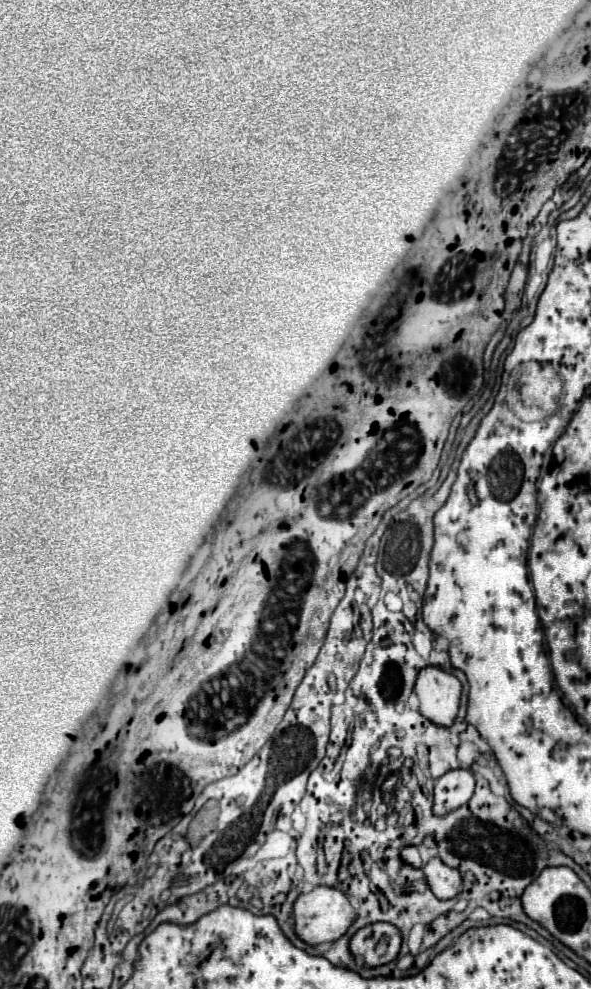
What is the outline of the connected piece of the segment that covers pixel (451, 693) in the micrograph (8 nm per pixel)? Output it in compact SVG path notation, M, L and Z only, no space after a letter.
M424 667L414 687L420 699L420 713L440 727L450 727L458 715L462 685L440 667Z

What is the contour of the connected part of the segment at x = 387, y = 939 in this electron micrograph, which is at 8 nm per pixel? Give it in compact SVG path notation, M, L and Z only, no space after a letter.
M372 923L362 927L350 941L350 951L362 955L368 967L394 961L400 953L402 935L392 923Z

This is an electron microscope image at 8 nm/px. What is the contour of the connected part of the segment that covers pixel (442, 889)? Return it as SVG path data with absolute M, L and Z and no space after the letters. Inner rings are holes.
M424 867L424 875L438 899L452 899L462 887L462 877L452 867Z

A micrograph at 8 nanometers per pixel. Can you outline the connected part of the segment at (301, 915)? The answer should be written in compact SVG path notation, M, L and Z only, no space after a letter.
M314 887L310 893L302 893L296 903L294 903L294 921L296 921L296 933L300 939L304 939L310 945L320 945L320 943L330 943L340 939L352 921L356 919L356 911L348 901L348 895L336 887Z

